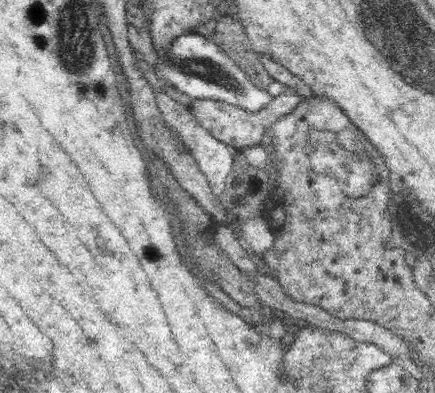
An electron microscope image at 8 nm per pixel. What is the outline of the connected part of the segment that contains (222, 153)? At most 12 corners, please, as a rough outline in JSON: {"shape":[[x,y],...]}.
{"shape":[[155,90],[167,128],[179,130],[207,184],[221,200],[233,148],[207,130],[179,120],[179,102]]}

